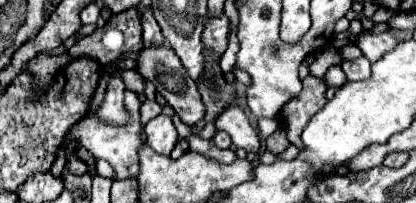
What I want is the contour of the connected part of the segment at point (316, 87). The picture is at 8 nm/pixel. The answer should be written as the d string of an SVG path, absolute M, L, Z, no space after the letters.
M307 76L301 80L303 88L297 96L293 96L289 102L283 104L279 116L281 116L281 126L287 132L287 140L297 146L299 150L303 150L303 142L301 142L301 132L307 126L309 118L313 114L317 114L327 98L327 84L323 78L315 78L315 76Z

